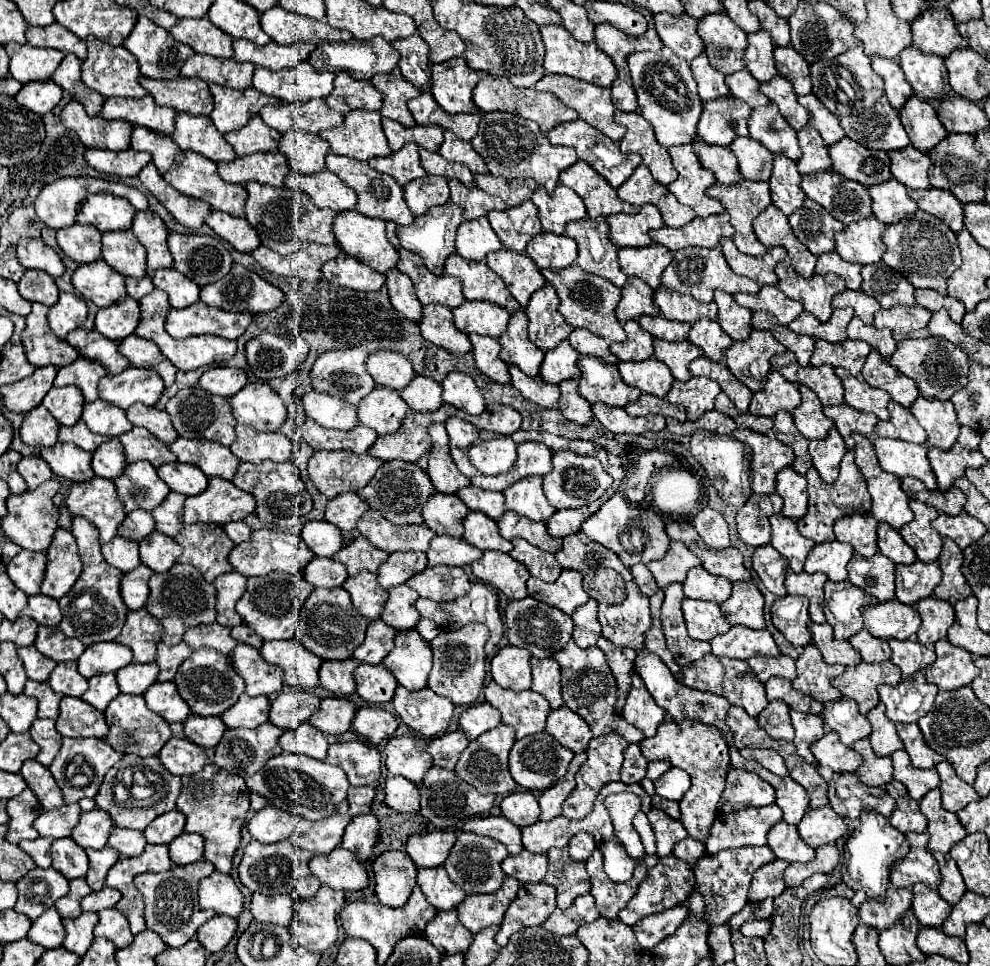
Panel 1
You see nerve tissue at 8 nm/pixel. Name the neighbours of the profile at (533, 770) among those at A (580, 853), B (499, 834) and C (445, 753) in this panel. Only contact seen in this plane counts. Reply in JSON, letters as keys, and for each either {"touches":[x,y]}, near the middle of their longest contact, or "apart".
{"A":"apart","B":"apart","C":"apart"}

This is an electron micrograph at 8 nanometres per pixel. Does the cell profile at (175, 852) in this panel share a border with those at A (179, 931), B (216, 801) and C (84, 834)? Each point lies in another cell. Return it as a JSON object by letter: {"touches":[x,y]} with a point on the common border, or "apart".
{"A":{"touches":[188,864]},"B":{"touches":[201,836]},"C":"apart"}

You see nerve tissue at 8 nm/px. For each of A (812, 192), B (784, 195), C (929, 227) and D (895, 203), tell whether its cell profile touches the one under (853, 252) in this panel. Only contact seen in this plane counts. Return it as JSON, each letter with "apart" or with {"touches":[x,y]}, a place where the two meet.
{"A":{"touches":[858,220]},"B":"apart","C":{"touches":[883,242]},"D":{"touches":[879,220]}}

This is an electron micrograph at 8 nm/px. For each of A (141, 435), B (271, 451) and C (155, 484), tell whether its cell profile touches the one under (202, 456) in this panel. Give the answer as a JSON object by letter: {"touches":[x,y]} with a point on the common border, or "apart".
{"A":{"touches":[172,452]},"B":{"touches":[234,454]},"C":"apart"}

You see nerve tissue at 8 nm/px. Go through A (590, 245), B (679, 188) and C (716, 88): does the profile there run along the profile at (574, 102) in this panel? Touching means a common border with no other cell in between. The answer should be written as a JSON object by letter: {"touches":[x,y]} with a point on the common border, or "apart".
{"A":"apart","B":"apart","C":"apart"}

